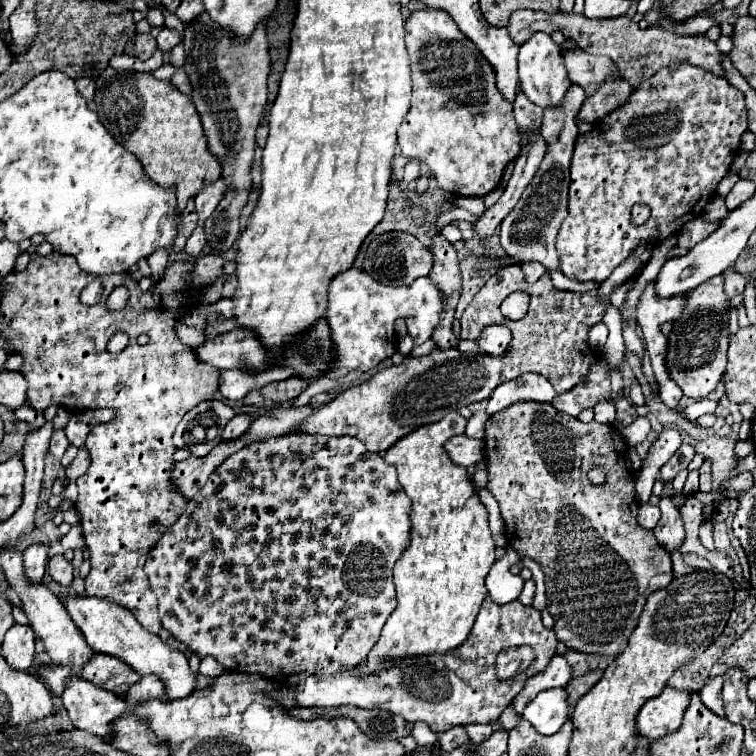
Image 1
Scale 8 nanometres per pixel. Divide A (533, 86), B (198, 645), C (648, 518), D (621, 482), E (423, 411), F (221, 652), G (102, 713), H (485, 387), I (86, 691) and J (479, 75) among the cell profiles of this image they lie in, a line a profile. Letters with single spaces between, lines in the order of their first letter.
A
B F
C
D
E H
G I
J

